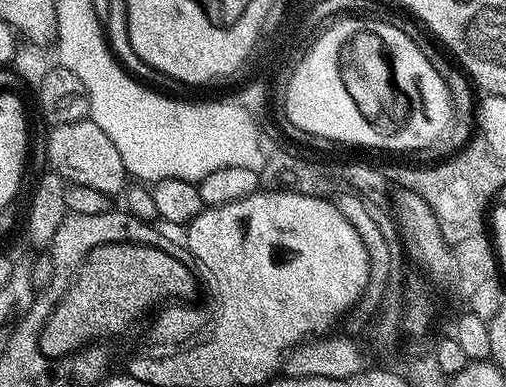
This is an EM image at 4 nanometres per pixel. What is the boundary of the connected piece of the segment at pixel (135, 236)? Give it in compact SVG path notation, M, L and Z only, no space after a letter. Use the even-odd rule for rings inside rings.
M110 209L106 213L82 213L81 215L67 214L64 216L62 225L58 225L58 233L54 233L50 254L53 259L54 275L49 287L35 296L35 302L28 312L27 322L43 324L48 314L56 308L64 292L68 290L69 283L74 276L83 268L84 258L95 247L101 247L107 243L141 243L147 247L160 247L162 253L170 253L178 261L186 264L193 262L192 255L183 242L175 243L168 235L155 231L152 223L143 223L138 217L134 217L129 211L123 209Z

